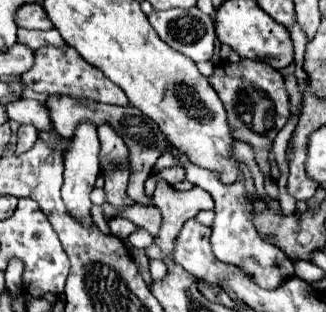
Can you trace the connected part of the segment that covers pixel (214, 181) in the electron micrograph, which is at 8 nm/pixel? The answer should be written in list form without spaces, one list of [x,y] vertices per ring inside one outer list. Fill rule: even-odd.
[[[166,152],[164,156],[158,158],[156,166],[152,168],[153,173],[150,174],[150,177],[154,178],[162,168],[168,168],[168,166],[174,166],[174,164],[184,166],[186,168],[186,180],[204,188],[204,190],[208,190],[212,194],[214,202],[216,202],[216,206],[214,206],[216,218],[214,218],[214,224],[212,224],[212,240],[210,242],[212,242],[214,256],[218,260],[240,266],[240,268],[246,268],[246,272],[250,272],[262,288],[274,288],[282,282],[282,278],[294,274],[292,260],[280,248],[264,242],[254,230],[254,224],[252,224],[252,218],[250,218],[252,216],[252,200],[250,200],[250,194],[244,188],[246,178],[238,178],[238,182],[234,182],[234,184],[222,184],[218,174],[214,174],[214,172],[204,174],[204,168],[174,160],[170,152]]]

